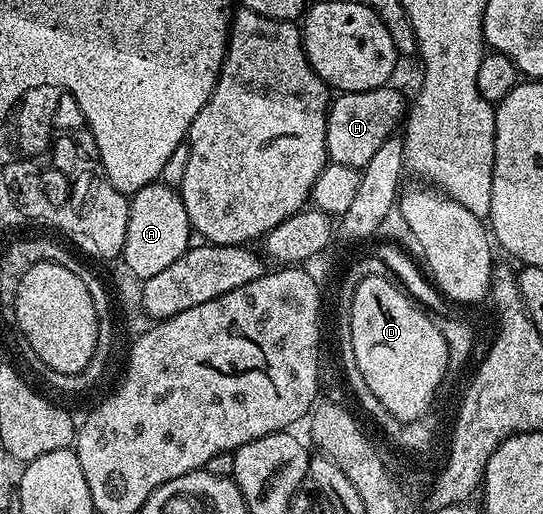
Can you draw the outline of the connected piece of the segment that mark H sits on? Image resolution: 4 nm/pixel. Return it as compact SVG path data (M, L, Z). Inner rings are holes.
M383 86L364 90L363 92L344 92L333 97L326 114L326 154L329 163L340 166L352 166L361 170L372 159L372 154L384 146L389 136L395 135L408 112L408 100L394 89L394 86Z

